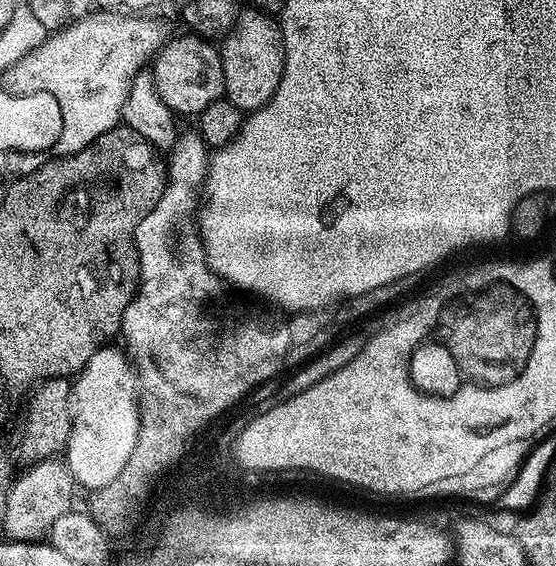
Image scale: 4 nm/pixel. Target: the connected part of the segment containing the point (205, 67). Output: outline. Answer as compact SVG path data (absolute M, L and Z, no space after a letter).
M178 37L175 41L174 38L167 40L153 58L152 72L159 99L175 115L202 113L204 107L208 107L208 103L223 100L226 91L221 52L198 37Z

